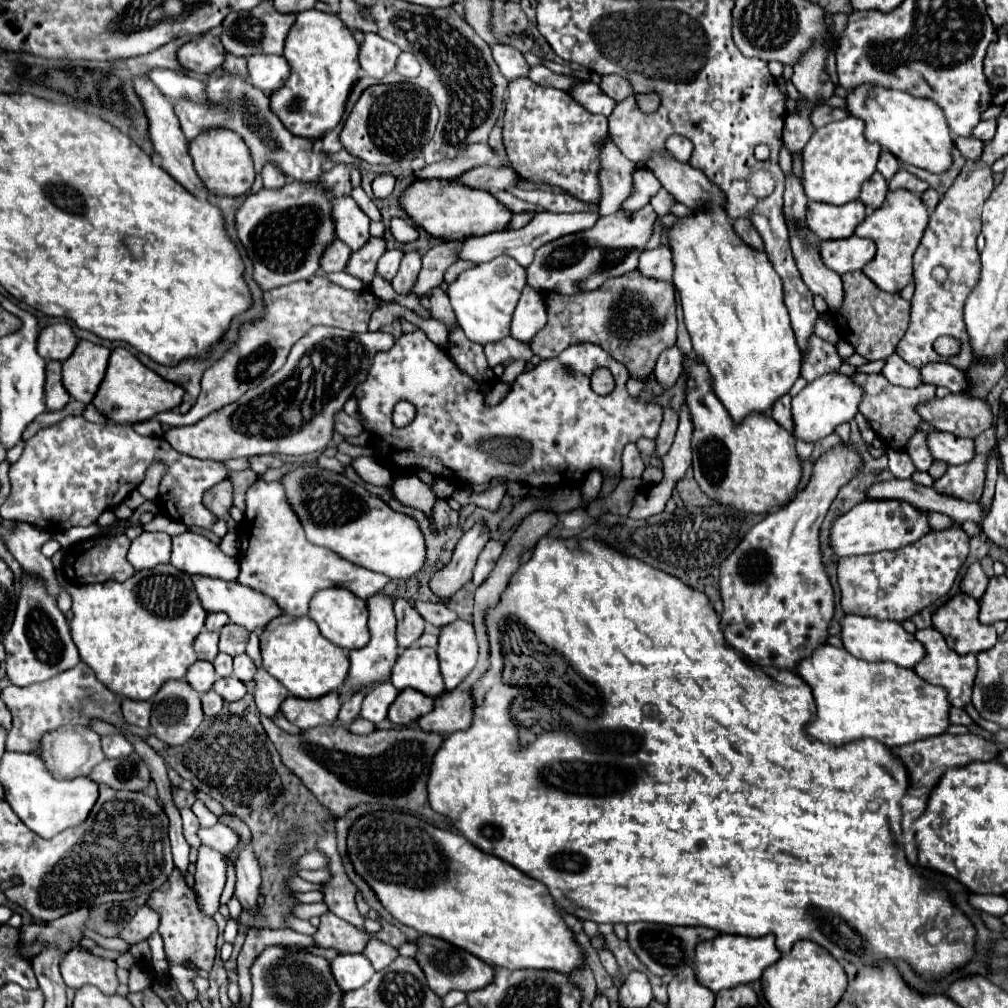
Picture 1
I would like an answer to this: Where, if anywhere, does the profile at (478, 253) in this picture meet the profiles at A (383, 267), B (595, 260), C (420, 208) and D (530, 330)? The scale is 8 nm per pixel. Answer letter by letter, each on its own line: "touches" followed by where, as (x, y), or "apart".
A: apart
B: touches (560, 237)
C: touches (485, 235)
D: apart

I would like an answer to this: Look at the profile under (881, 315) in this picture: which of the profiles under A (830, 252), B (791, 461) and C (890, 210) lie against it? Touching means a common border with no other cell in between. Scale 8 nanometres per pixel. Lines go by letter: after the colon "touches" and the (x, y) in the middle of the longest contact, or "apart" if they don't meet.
A: touches (851, 271)
B: apart
C: touches (878, 285)

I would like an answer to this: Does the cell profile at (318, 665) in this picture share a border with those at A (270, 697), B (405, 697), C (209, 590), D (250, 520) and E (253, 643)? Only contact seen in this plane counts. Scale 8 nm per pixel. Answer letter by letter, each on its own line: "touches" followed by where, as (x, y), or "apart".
A: touches (276, 679)
B: apart
C: touches (270, 621)
D: touches (295, 616)
E: touches (259, 649)

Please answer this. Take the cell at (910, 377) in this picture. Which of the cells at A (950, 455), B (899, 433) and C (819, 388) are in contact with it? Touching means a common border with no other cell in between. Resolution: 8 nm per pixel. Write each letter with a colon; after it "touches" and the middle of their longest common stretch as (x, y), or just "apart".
A: apart
B: touches (898, 385)
C: apart

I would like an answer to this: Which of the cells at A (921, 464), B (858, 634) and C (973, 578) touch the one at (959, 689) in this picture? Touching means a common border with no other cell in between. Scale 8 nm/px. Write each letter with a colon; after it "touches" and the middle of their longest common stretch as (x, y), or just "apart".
A: apart
B: touches (923, 649)
C: apart

